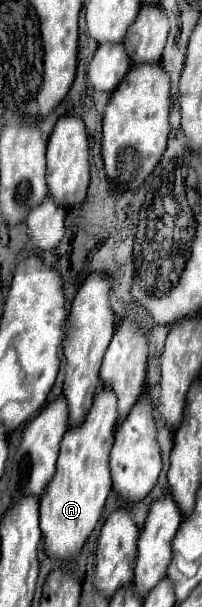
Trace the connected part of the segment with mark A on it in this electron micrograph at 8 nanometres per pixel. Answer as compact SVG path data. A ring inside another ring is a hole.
M102 388L82 426L68 428L62 438L56 476L40 498L40 530L50 558L78 558L86 538L92 534L104 512L106 498L112 490L108 454L114 444L116 418L116 394Z

